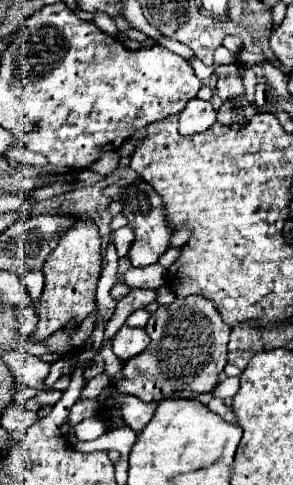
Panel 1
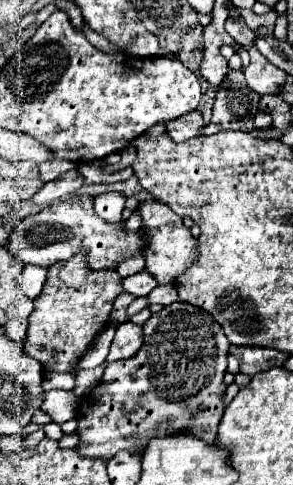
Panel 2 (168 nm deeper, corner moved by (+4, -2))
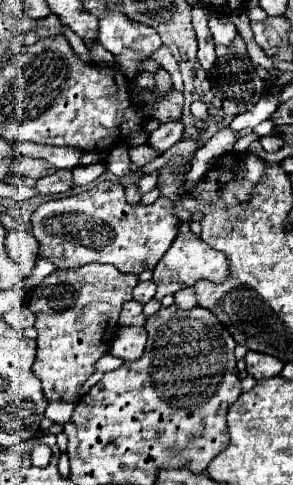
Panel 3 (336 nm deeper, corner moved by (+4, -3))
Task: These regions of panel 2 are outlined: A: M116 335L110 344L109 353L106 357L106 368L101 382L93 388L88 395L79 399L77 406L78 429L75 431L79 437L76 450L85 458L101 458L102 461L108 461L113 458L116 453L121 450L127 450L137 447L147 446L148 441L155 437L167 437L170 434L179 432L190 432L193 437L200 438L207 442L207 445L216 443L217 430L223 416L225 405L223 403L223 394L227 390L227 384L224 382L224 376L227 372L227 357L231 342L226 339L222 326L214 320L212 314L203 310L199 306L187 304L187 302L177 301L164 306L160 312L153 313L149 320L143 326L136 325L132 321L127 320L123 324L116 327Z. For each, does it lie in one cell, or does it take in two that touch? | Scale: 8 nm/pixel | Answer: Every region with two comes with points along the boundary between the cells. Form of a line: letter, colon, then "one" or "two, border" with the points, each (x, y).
A: two, border (143, 326), (144, 339), (137, 352), (124, 360), (107, 363)

